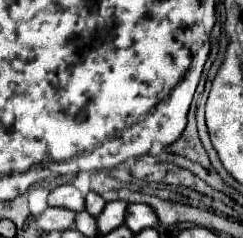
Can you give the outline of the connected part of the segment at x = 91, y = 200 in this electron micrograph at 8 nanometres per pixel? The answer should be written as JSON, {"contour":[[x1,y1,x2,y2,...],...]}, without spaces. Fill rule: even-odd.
{"contour":[[90,191,90,193,86,195,86,211,88,211,92,217,98,217,100,211,104,209,104,205,106,205,106,201,104,201,98,193]]}

